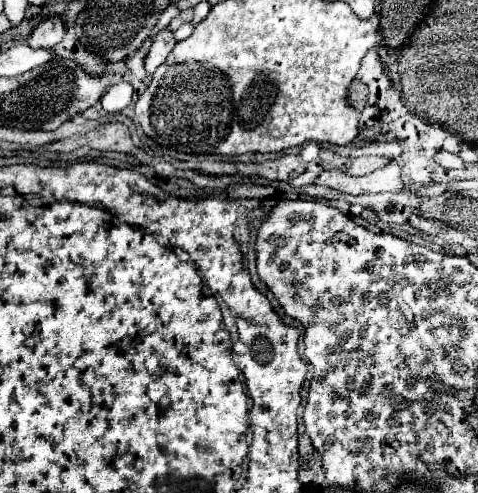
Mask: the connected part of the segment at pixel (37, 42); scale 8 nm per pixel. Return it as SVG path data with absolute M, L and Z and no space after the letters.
M61 16L45 18L33 28L33 34L29 36L27 44L31 48L53 48L57 46L65 36L65 24Z

